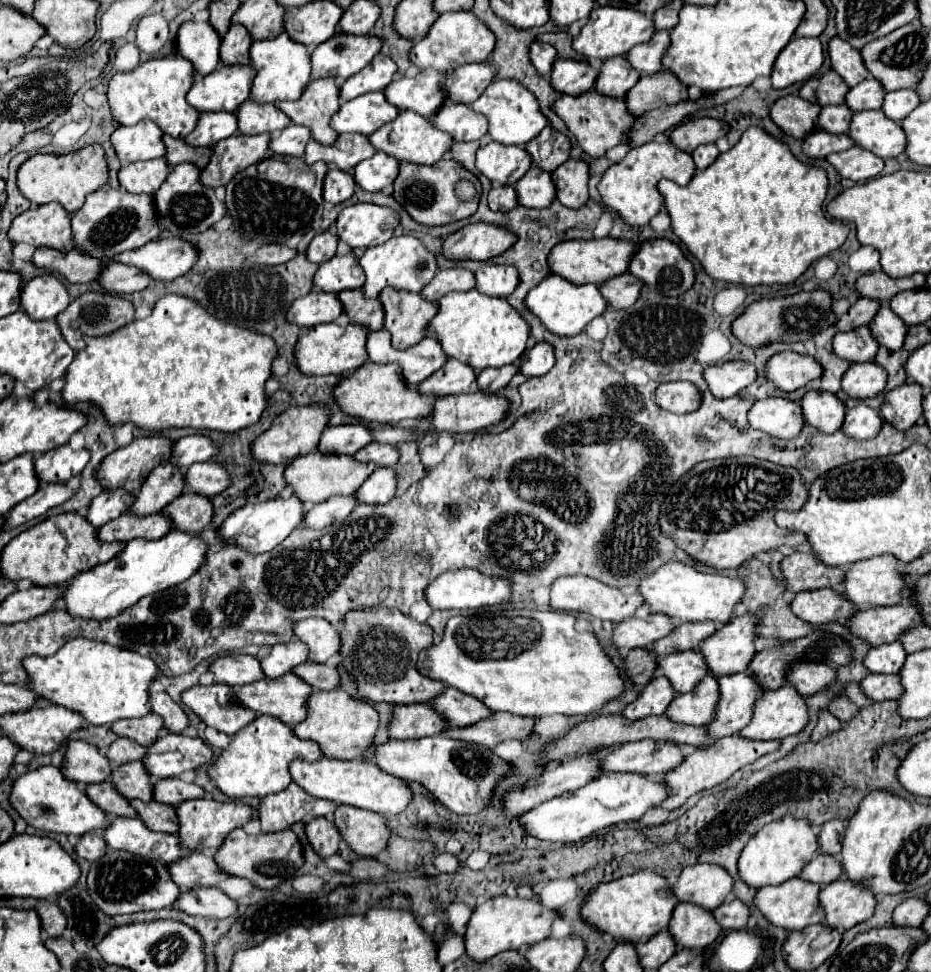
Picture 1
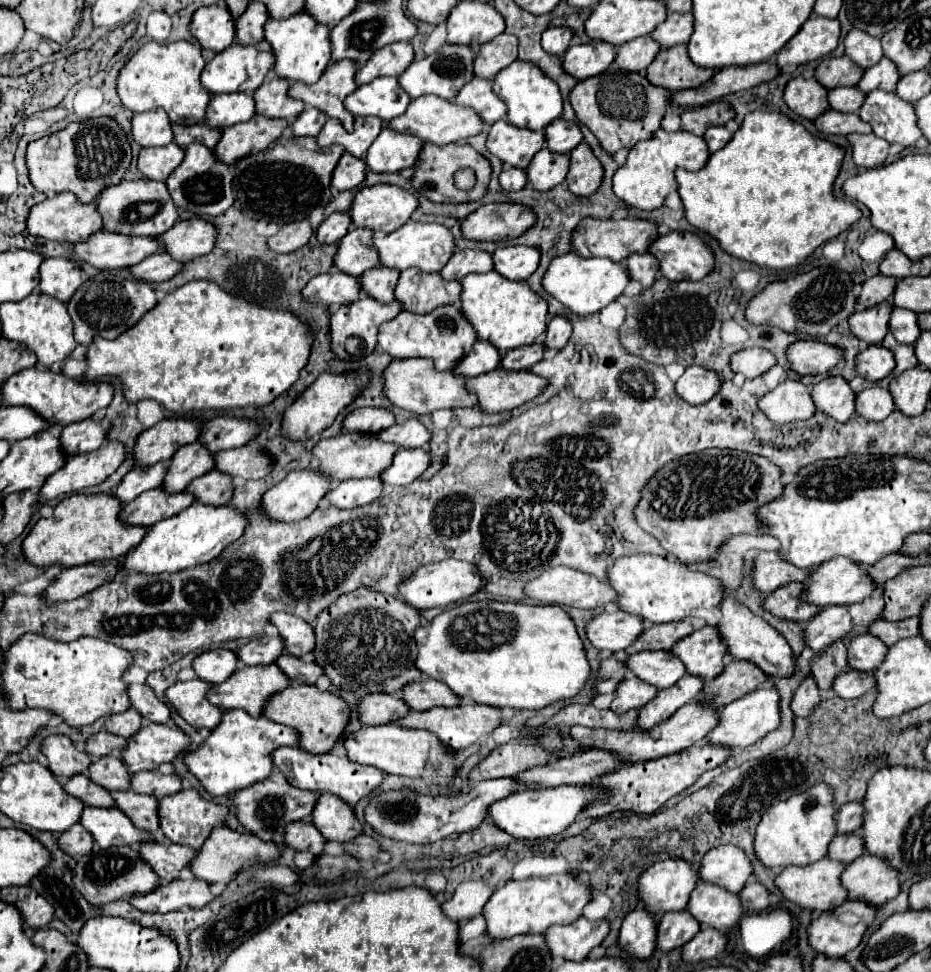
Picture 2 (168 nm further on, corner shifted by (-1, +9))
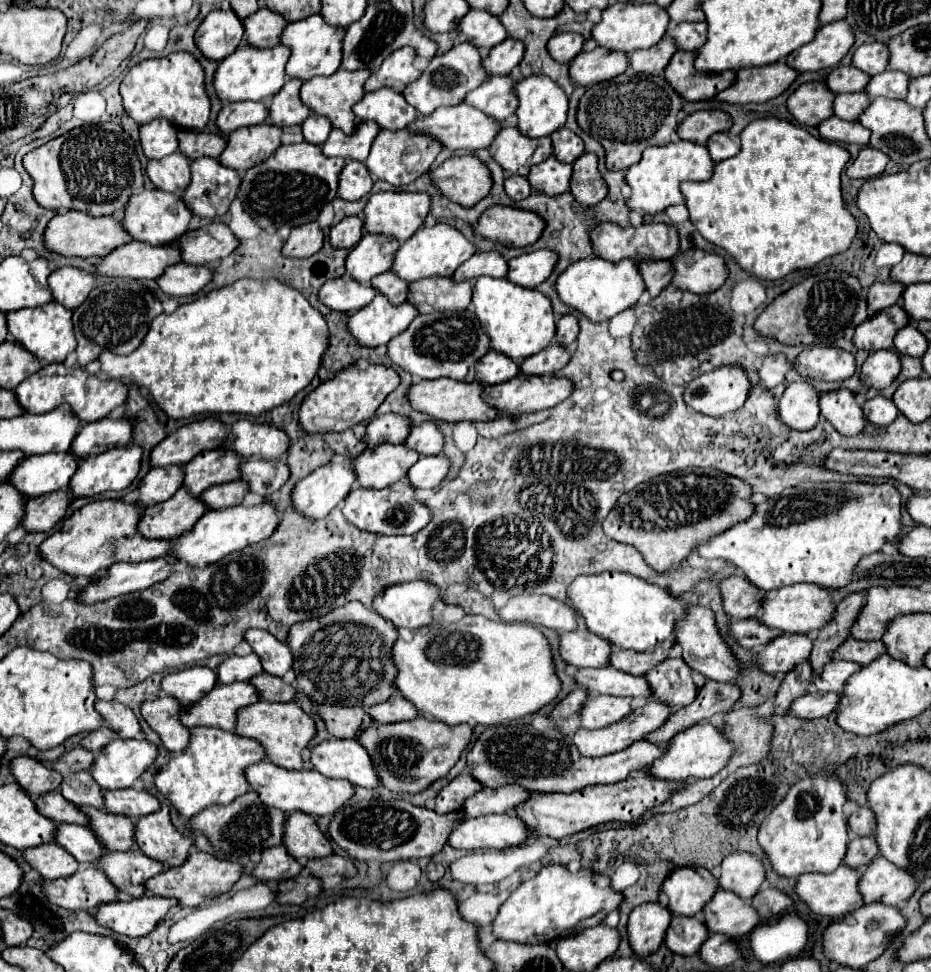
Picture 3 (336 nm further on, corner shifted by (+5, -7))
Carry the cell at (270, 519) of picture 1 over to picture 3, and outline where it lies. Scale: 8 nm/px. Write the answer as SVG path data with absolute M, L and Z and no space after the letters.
M352 458L340 464L330 462L296 484L292 492L292 504L308 518L324 518L334 506L338 506L340 500L346 498L354 482L356 472L352 466Z

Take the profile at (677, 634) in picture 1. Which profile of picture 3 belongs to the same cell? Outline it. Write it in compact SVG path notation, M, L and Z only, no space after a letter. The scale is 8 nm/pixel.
M662 644L652 652L620 652L618 648L610 654L610 666L632 676L644 676L650 668L658 666L662 660L668 658L672 644Z

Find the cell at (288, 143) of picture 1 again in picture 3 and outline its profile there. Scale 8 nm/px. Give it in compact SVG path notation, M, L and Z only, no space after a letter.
M312 114L308 116L308 120L304 120L302 130L304 140L308 140L310 144L324 144L324 140L328 140L328 134L332 132L332 124L330 120L326 120L326 116Z

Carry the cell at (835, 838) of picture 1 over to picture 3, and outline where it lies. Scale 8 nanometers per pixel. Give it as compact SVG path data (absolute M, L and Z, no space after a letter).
M862 806L862 808L858 808L858 810L848 818L848 824L850 824L850 828L852 828L854 834L870 836L870 834L874 834L874 830L876 830L876 816L874 816L874 812L872 812L868 806Z

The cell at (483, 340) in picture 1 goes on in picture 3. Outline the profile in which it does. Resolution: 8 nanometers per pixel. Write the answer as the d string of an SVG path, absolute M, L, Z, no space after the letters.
M480 276L474 282L472 306L476 308L476 316L480 324L484 324L484 330L492 338L492 348L498 352L504 352L516 362L538 354L556 336L556 320L552 312L552 302L550 298L546 298L542 292L536 292L534 288L512 284L506 278Z

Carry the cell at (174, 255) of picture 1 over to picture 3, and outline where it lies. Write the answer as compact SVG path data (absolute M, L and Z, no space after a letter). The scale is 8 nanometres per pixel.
M210 222L204 228L190 230L180 238L182 260L188 264L218 262L238 248L240 240L222 222Z

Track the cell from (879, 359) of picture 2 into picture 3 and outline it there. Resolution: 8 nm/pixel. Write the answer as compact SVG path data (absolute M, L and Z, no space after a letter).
M896 350L870 352L862 366L862 380L874 388L886 388L900 374L900 356Z

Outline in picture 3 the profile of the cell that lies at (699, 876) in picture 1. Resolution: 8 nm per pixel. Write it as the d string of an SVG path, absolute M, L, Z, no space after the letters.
M736 852L724 858L720 872L720 888L732 888L750 900L766 880L764 862L750 852Z

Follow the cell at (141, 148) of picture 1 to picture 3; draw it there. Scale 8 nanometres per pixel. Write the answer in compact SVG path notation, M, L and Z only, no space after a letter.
M156 118L140 128L140 140L148 158L164 158L178 150L178 126L166 118Z

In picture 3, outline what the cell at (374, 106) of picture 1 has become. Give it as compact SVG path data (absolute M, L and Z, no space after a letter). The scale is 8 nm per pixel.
M390 88L368 92L354 106L354 114L358 120L374 120L380 124L380 128L388 130L406 128L410 122L416 120L416 108L412 108L402 94Z

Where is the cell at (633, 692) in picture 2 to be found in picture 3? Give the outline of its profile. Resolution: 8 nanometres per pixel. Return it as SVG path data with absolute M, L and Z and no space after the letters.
M588 696L580 710L580 720L586 730L606 728L616 720L622 720L630 708L628 698L612 698L612 696Z

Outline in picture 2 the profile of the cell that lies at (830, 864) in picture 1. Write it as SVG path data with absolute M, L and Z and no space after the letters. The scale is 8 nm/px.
M836 834L828 846L826 858L842 862L842 864L850 864L852 860L856 860L862 854L862 838L856 834Z

